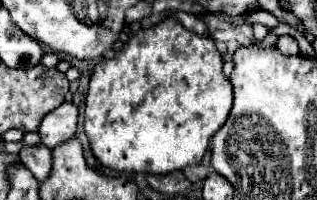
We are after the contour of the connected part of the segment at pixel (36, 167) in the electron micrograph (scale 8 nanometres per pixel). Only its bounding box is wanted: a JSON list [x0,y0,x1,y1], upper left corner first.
[20,145,52,183]

